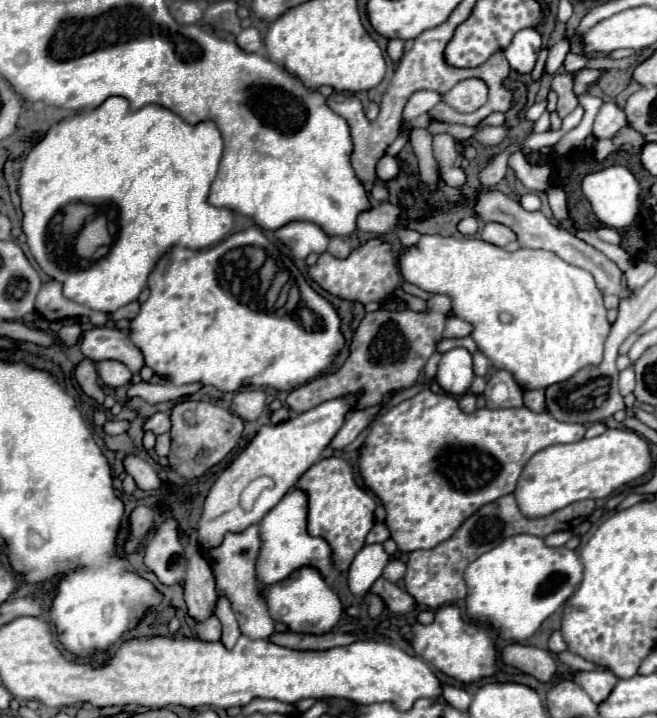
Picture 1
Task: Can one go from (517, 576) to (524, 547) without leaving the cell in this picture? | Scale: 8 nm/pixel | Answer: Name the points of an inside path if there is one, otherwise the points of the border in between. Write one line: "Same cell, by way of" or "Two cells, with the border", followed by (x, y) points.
Same cell, by way of (513, 554)

